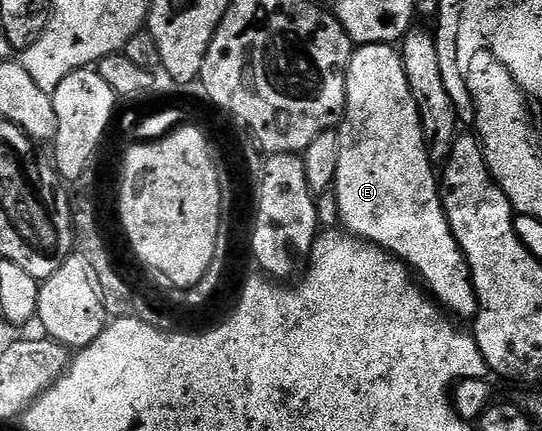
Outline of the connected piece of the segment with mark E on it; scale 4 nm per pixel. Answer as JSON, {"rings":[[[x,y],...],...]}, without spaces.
{"rings":[[[384,42],[358,45],[353,51],[345,79],[345,118],[337,130],[339,168],[332,188],[338,198],[340,225],[353,237],[375,244],[383,248],[386,254],[392,254],[405,263],[442,311],[448,312],[454,319],[476,318],[477,297],[469,265],[451,232],[445,210],[441,207],[439,178],[434,163],[429,161],[419,108],[411,96],[400,53]]]}

